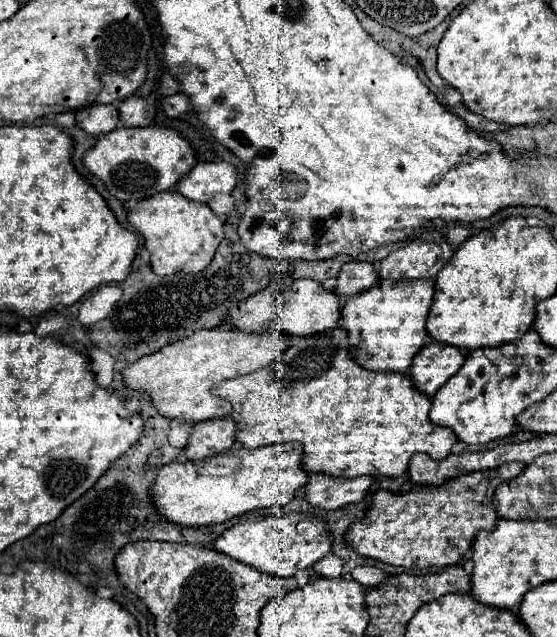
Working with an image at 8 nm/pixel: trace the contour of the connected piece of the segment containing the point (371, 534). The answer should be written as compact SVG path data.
M466 473L440 487L412 487L406 493L376 491L364 521L350 525L344 533L348 547L370 559L394 567L448 567L456 565L472 547L478 531L494 529L498 515L494 509L496 481L484 479L486 473Z

